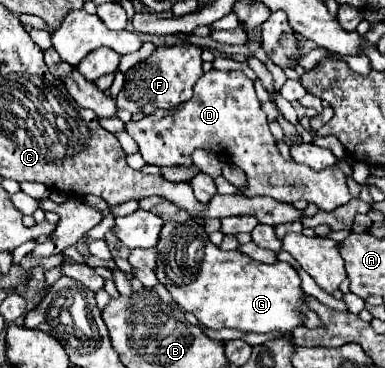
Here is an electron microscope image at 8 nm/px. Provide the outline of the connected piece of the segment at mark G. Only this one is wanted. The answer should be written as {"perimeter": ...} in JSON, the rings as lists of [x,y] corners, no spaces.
{"perimeter":[[[189,220],[187,226],[167,222],[159,236],[157,278],[173,296],[173,300],[213,330],[235,328],[241,332],[295,330],[297,326],[317,328],[319,316],[305,304],[299,272],[287,264],[263,264],[241,256],[241,252],[223,252],[213,246],[207,232]]]}

